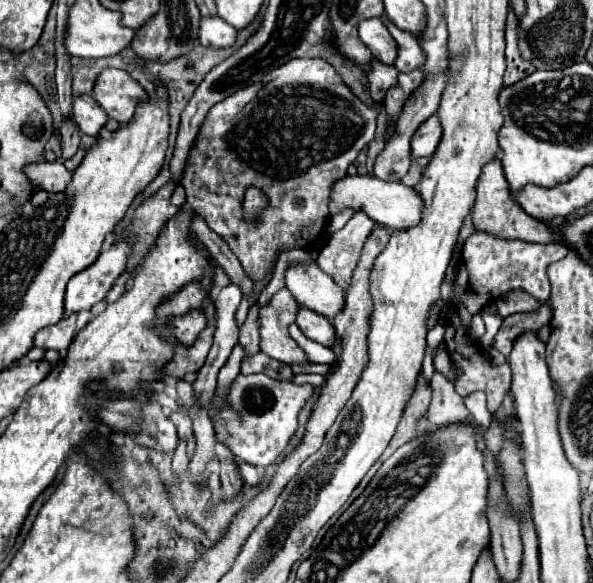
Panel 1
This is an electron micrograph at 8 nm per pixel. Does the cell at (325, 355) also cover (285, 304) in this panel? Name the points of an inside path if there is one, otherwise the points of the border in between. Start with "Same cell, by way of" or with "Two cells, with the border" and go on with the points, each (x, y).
Two cells, with the border (295, 323), (289, 323), (290, 336), (306, 351), (306, 354), (309, 356), (310, 362), (313, 362), (314, 364)

